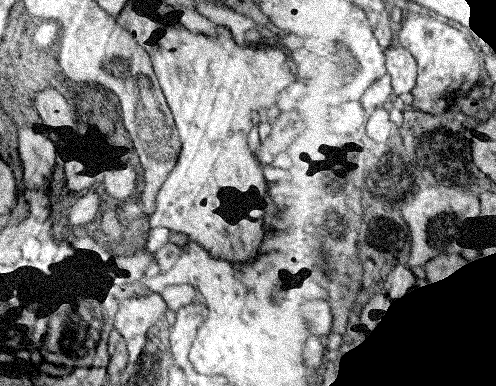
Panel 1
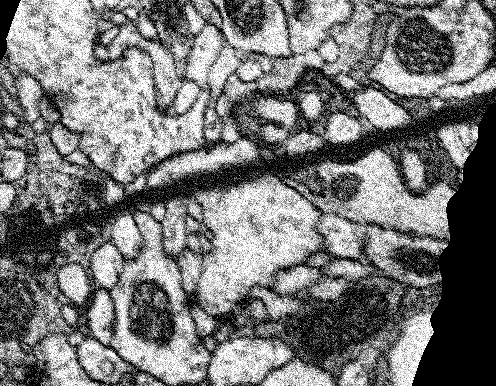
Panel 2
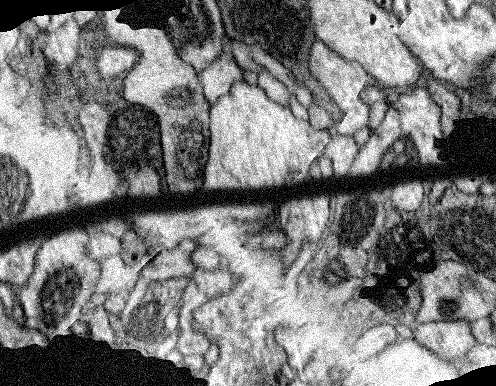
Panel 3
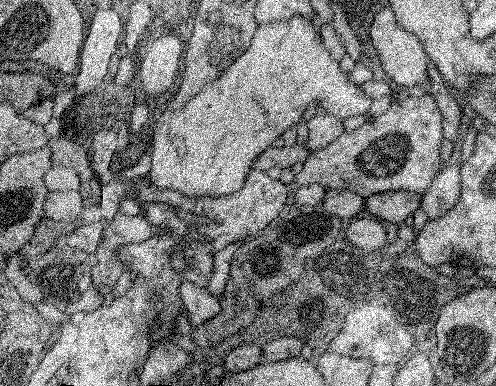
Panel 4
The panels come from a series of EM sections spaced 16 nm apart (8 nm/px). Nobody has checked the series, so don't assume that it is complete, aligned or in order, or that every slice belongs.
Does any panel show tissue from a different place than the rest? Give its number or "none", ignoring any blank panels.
none

